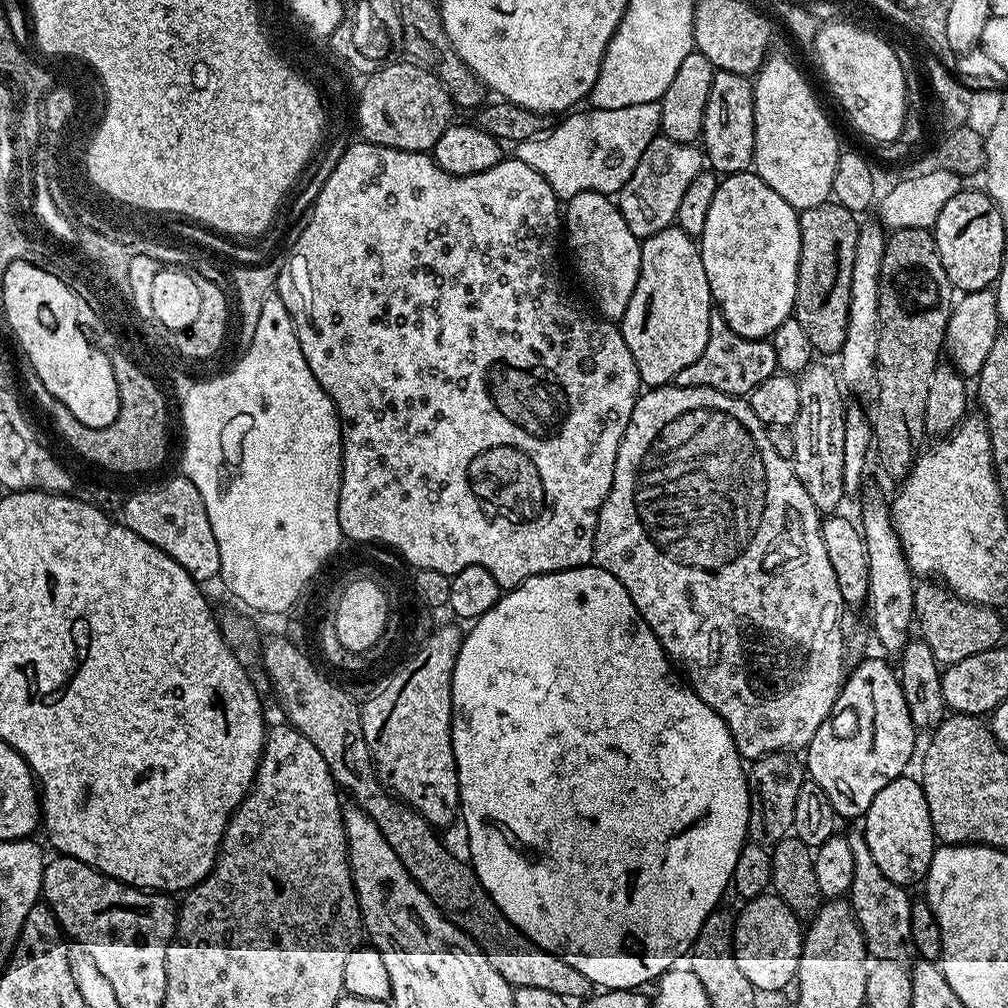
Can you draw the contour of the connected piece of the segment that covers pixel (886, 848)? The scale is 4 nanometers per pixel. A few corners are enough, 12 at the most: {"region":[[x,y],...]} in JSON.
{"region":[[924,787],[874,794],[862,833],[879,869],[923,881],[938,847]]}

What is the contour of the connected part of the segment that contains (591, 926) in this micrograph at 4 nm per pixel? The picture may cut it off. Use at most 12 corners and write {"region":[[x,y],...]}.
{"region":[[599,566],[467,629],[472,869],[604,990],[687,953],[748,777]]}

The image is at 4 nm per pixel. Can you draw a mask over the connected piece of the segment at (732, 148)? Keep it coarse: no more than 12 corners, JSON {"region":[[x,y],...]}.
{"region":[[713,71],[702,152],[717,174],[753,167],[753,81]]}

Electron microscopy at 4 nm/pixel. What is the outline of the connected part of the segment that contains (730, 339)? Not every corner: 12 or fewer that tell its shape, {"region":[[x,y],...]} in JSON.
{"region":[[710,314],[705,350],[678,388],[744,398],[777,375],[771,339],[734,334]]}

